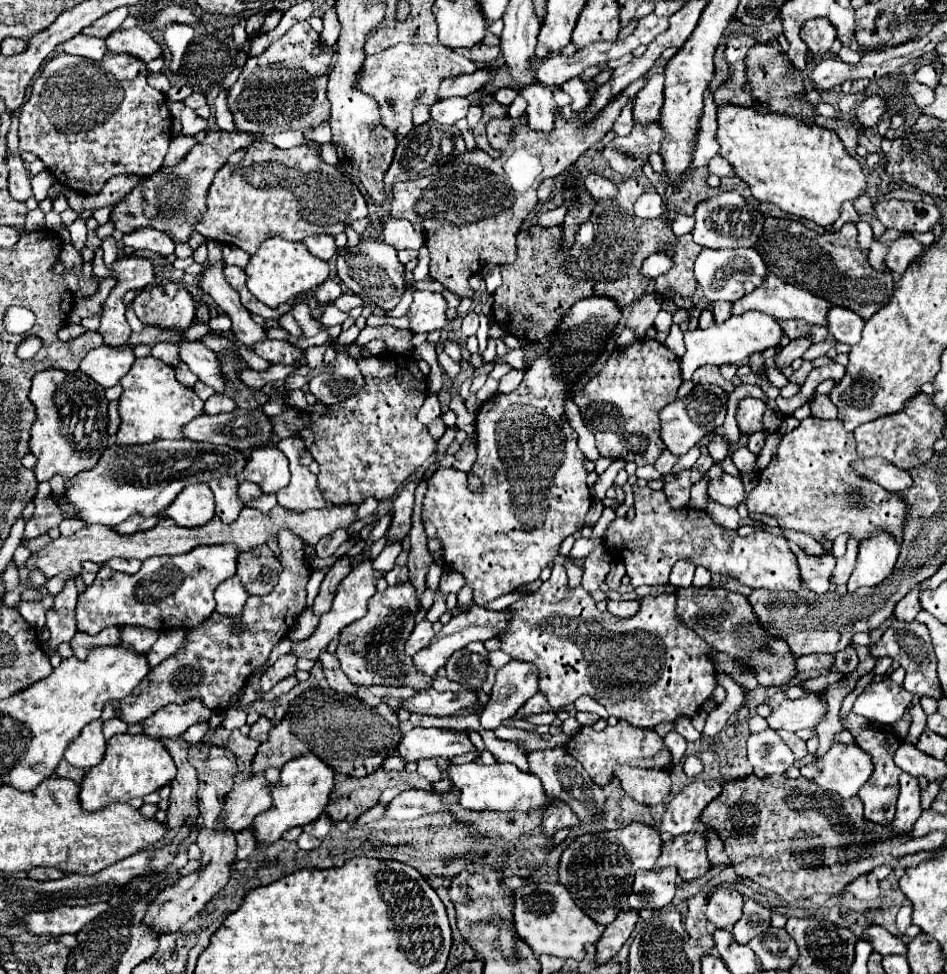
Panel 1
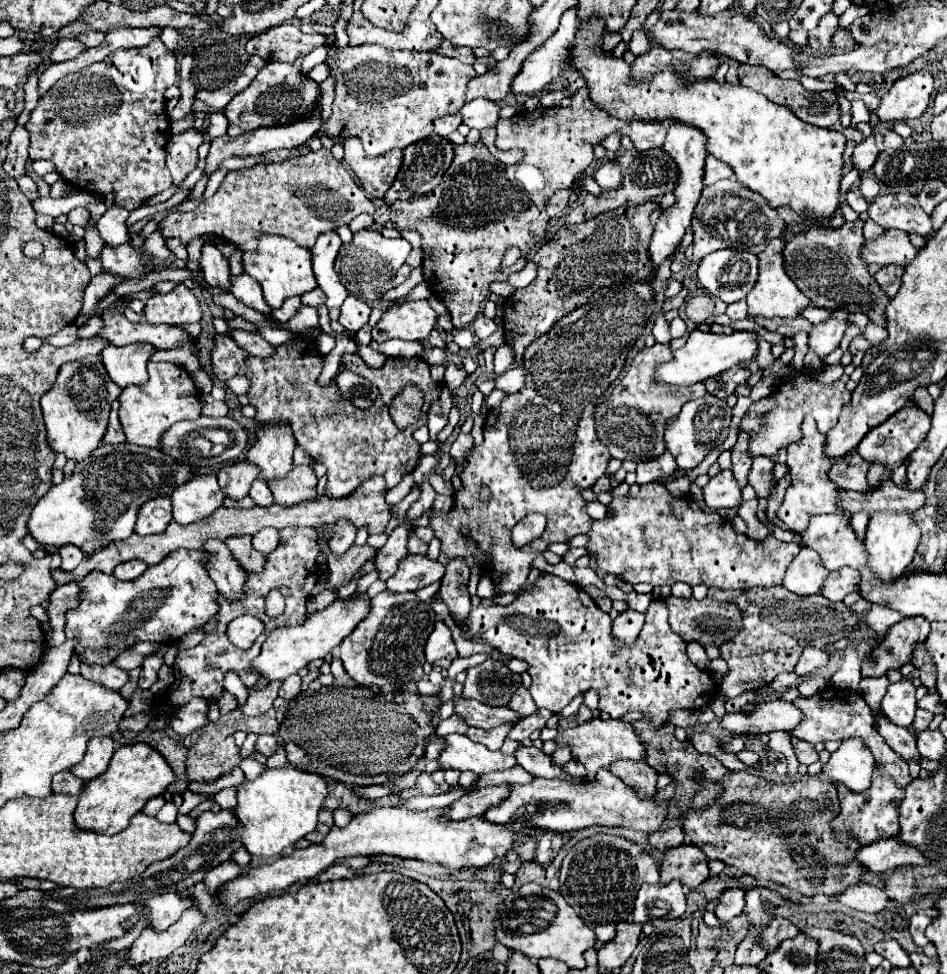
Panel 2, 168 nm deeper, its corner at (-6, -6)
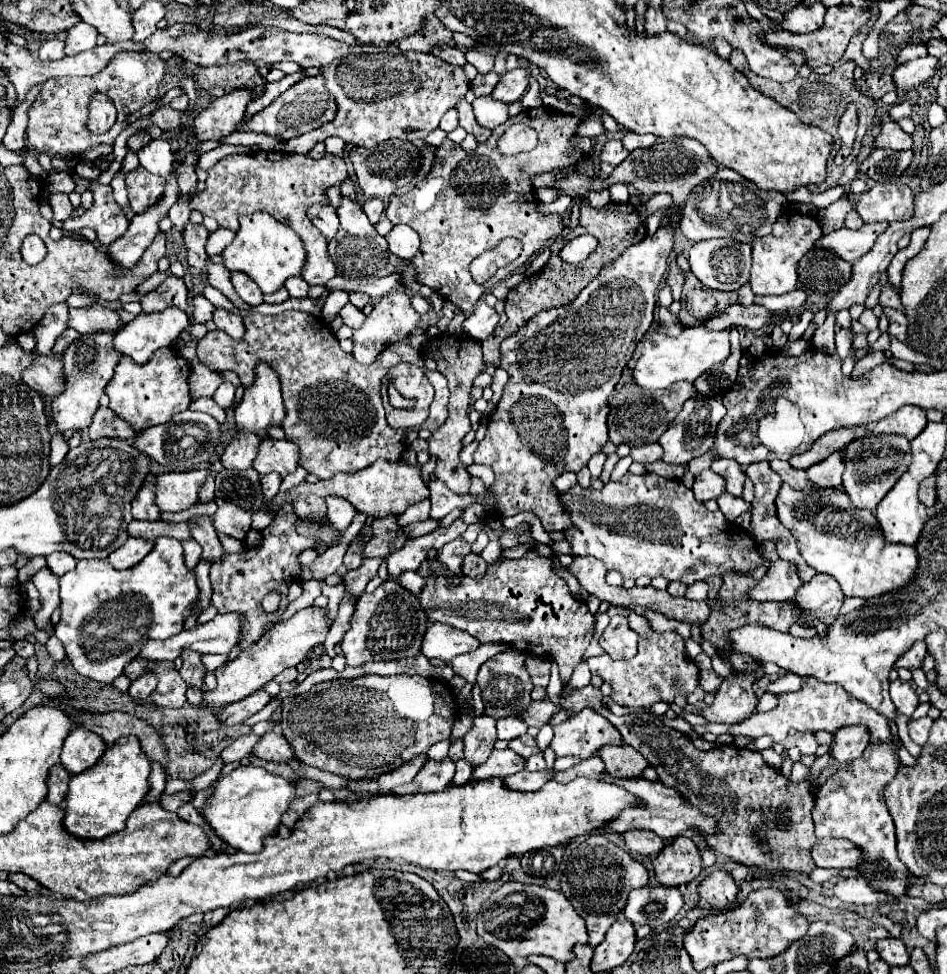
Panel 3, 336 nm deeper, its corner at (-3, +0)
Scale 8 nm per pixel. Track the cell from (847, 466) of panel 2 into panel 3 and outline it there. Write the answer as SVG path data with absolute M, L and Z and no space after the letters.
M832 453L824 461L812 465L806 475L808 481L816 487L840 487L842 485L842 473L844 473L844 459L842 453Z

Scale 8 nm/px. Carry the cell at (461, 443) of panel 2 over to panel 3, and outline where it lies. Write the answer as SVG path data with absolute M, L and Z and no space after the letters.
M473 464L467 467L467 471L471 476L481 478L486 486L491 486L495 481L495 475L488 466Z

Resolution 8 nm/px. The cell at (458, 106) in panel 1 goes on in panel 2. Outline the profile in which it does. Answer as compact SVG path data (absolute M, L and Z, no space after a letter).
M473 99L463 105L459 115L465 125L481 131L487 127L495 127L495 123L499 119L499 105L493 101L487 101L487 99Z

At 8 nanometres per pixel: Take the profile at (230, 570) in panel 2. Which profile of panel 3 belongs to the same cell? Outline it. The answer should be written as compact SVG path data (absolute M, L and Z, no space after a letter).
M200 515L200 517L192 517L188 519L188 523L192 523L192 537L202 545L204 553L202 559L208 561L216 561L220 557L226 555L226 551L222 549L218 537L216 537L216 529L212 527L212 517L208 515Z

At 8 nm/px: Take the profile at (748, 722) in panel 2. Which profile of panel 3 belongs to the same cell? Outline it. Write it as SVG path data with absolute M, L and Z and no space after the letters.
M759 664L752 673L731 674L726 677L716 691L716 697L712 705L706 705L706 709L700 711L700 715L706 721L716 723L738 723L750 717L750 713L756 707L758 697L752 691L752 682L765 674L763 664Z

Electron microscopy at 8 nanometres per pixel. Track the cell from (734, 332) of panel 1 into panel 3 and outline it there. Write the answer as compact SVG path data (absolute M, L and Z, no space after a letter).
M702 325L684 327L678 337L650 333L640 349L640 359L634 365L634 383L638 387L656 391L670 387L676 381L694 381L710 367L722 363L730 355L728 331L706 331Z

